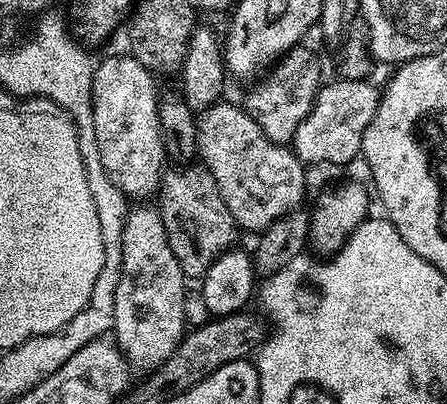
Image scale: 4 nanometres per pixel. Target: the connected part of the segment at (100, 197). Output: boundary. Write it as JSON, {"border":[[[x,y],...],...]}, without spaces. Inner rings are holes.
{"border":[[[95,169],[88,170],[87,180],[89,181],[90,191],[94,195],[94,201],[98,209],[98,220],[101,221],[102,241],[106,247],[106,263],[101,269],[101,274],[94,286],[93,293],[90,295],[90,301],[87,303],[81,313],[77,313],[66,326],[59,331],[47,334],[47,347],[43,347],[43,359],[47,359],[47,367],[51,370],[59,369],[63,363],[68,361],[72,355],[81,347],[89,343],[91,340],[108,334],[114,328],[114,305],[116,295],[116,285],[120,279],[120,271],[122,265],[122,229],[127,216],[128,206],[121,203],[123,194],[119,187],[111,181],[108,175],[104,175],[103,179],[95,179]],[[59,339],[67,339],[67,343],[71,343],[71,347],[67,347],[67,351],[63,351],[63,347],[59,347]]]}

